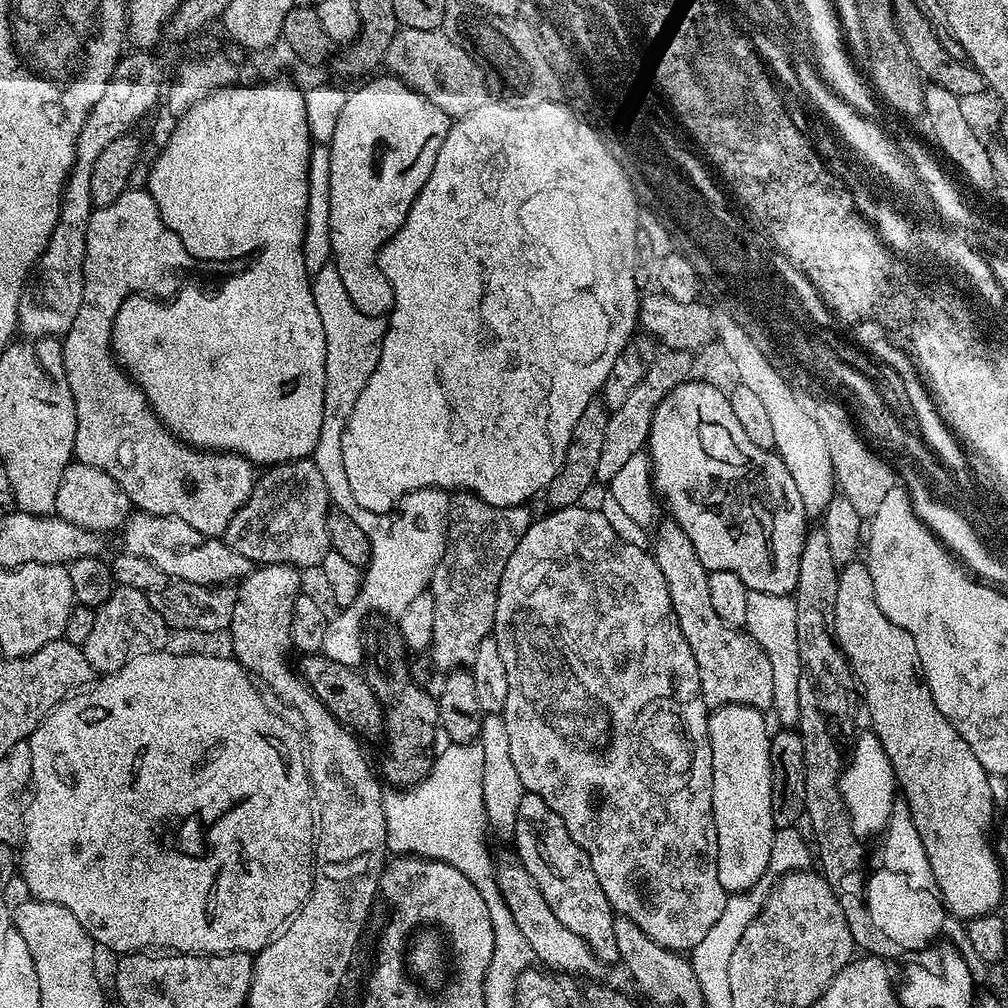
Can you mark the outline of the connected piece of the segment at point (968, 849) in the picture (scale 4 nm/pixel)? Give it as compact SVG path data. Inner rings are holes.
M853 562L845 564L839 569L839 573L838 598L834 606L834 626L832 630L836 633L836 642L840 649L844 651L844 657L852 668L852 675L855 676L859 691L862 693L863 703L864 700L868 703L868 716L872 719L871 731L876 733L876 736L882 742L882 746L885 747L886 754L889 755L890 762L893 764L893 777L898 778L899 791L900 788L904 791L901 792L903 799L908 801L914 826L917 827L922 846L925 847L926 858L929 859L930 870L933 871L933 876L937 880L937 890L943 905L951 915L953 912L954 915L961 916L961 921L964 922L972 920L976 916L991 913L996 908L994 907L995 904L1004 896L1006 876L1000 870L1000 862L996 859L993 845L990 843L990 832L988 836L988 823L992 820L992 812L994 813L988 771L982 766L982 762L978 762L978 758L974 758L974 750L970 750L970 746L966 746L966 742L962 742L958 730L954 730L954 726L950 726L950 722L940 713L938 706L934 706L934 698L930 694L928 683L924 680L923 672L920 671L920 659L918 658L918 650L914 646L914 638L910 638L910 634L906 634L906 630L902 630L902 626L894 626L894 622L890 622L890 618L886 618L886 614L882 614L882 610L878 607L878 602L874 598L874 582L870 578L867 563Z

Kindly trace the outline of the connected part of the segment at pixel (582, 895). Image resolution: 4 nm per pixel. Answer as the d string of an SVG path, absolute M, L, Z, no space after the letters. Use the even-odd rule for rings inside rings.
M525 792L517 812L515 859L534 878L538 890L542 890L542 898L546 898L550 910L554 910L554 918L578 934L586 946L595 954L601 965L616 964L619 961L618 938L614 938L614 922L617 915L612 911L606 894L602 894L602 886L598 886L598 878L590 866L590 858L570 838L570 830L566 830L566 822L538 798L538 794Z

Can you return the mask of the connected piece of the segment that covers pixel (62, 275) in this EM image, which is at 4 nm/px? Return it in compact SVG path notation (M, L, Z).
M132 50L120 57L112 81L106 86L106 94L94 102L82 126L82 134L78 134L76 161L64 186L60 220L54 226L54 234L50 234L48 249L40 255L40 263L20 295L16 323L25 337L63 337L70 326L74 326L74 318L78 318L78 310L84 301L86 226L94 207L90 198L90 173L98 154L102 154L114 138L131 133L135 129L132 127L159 102L164 92L164 68L152 55L148 50Z

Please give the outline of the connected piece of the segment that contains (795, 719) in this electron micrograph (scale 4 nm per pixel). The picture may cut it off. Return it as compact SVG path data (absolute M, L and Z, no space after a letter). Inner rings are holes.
M748 593L746 622L749 636L753 636L764 647L766 658L770 658L770 670L774 670L774 698L771 711L781 720L781 725L796 726L799 722L798 710L798 610L792 596L778 594Z

